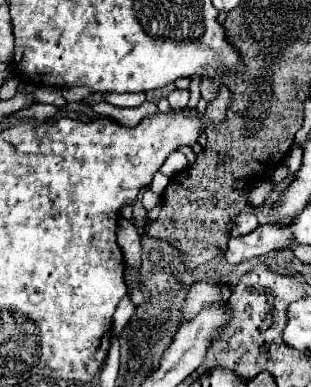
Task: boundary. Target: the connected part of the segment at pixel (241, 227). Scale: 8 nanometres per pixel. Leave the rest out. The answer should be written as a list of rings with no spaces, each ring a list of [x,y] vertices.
[[[243,212],[239,214],[233,222],[231,222],[231,236],[243,236],[249,234],[251,230],[255,230],[259,226],[257,216],[253,212]]]

